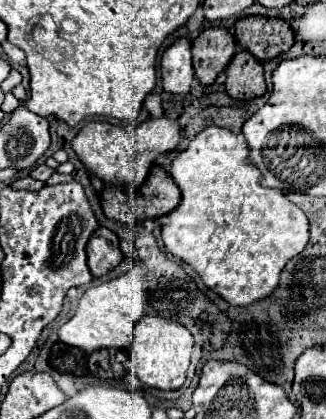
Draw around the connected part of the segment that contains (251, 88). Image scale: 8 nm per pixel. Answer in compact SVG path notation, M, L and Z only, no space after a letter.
M238 51L226 67L226 91L234 99L254 99L266 91L262 63L248 51Z

